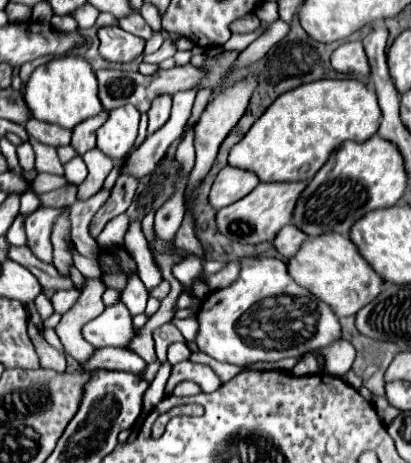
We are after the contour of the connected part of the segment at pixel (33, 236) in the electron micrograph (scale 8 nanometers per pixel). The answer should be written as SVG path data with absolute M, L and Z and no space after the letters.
M40 207L38 211L34 211L32 215L26 217L24 227L26 227L26 239L28 239L28 247L30 251L34 251L34 255L44 261L44 263L52 263L52 243L50 243L50 229L54 219L62 213L62 209L52 209L52 207Z

